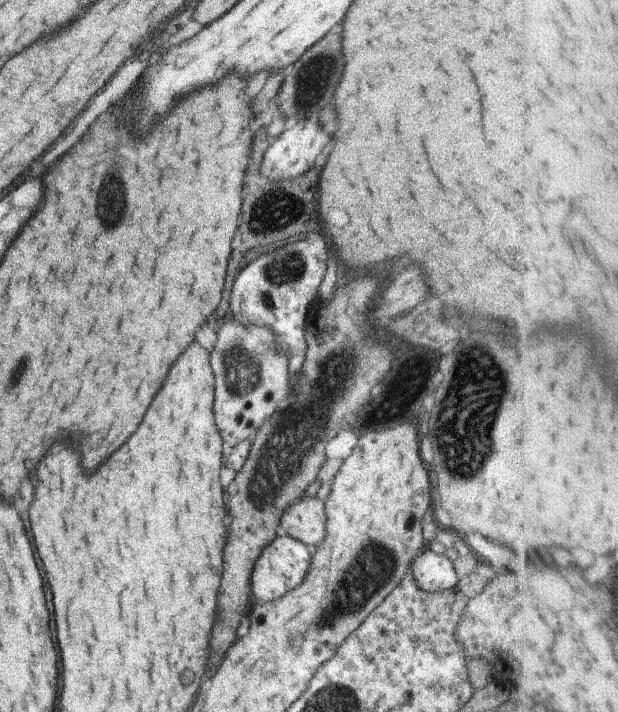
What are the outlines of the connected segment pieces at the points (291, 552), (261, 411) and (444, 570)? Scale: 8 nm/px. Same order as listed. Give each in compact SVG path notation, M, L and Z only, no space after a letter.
M282 533L277 534L262 548L249 574L249 584L251 584L251 592L255 596L255 601L271 602L283 596L285 591L302 581L309 563L310 554L302 542Z
M228 315L214 327L215 342L208 350L214 376L212 413L224 450L250 439L275 414L279 402L292 390L288 356L276 349L275 333L263 325L242 325Z
M429 550L411 561L408 572L411 573L417 588L432 593L438 589L456 586L458 579L455 577L452 562L444 555Z

